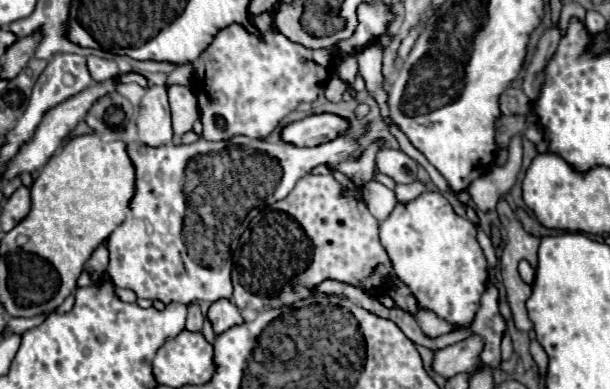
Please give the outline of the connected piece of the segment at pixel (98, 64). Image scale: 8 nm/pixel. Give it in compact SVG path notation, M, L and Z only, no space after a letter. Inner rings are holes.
M88 57L88 71L90 71L92 83L108 81L108 79L116 77L116 73L120 73L114 61L110 61L110 59L100 59L100 57Z

